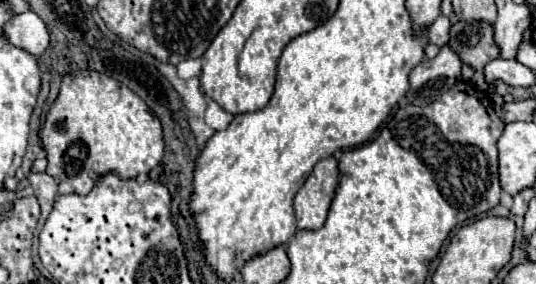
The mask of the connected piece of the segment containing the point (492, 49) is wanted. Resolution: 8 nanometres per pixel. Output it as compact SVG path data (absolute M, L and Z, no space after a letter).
M456 22L450 30L450 48L456 50L462 58L462 62L470 64L476 74L472 78L474 86L478 90L486 90L486 82L484 82L484 74L482 68L500 56L498 46L494 42L494 26L486 24L486 22Z

